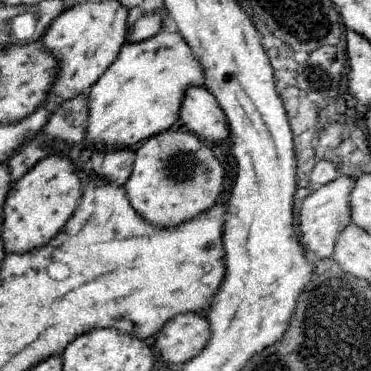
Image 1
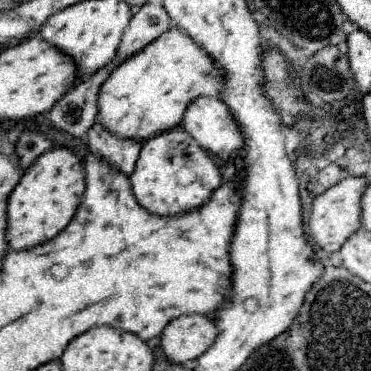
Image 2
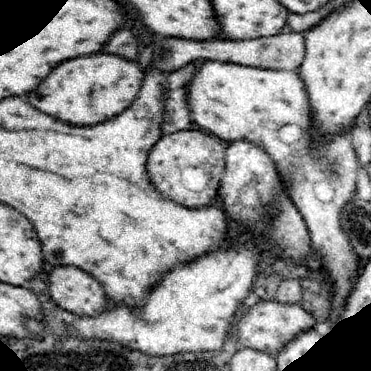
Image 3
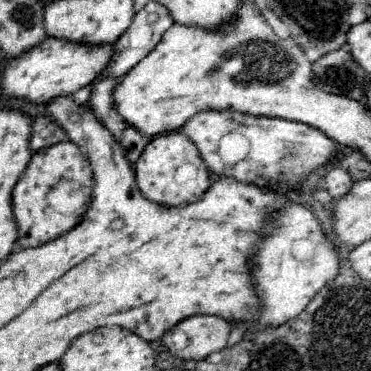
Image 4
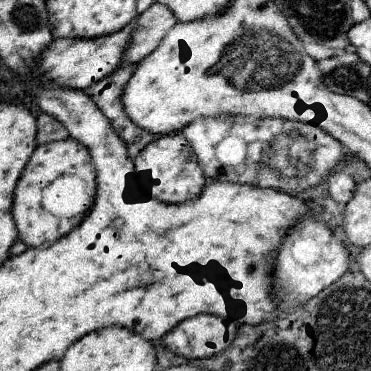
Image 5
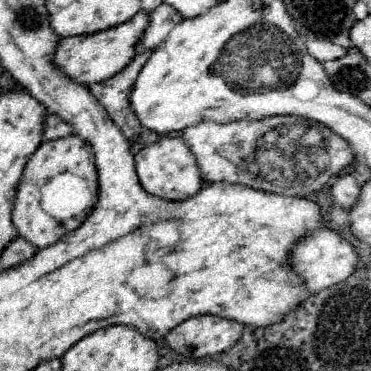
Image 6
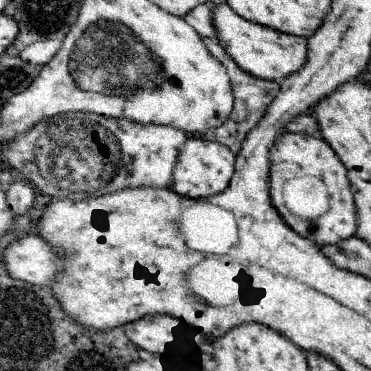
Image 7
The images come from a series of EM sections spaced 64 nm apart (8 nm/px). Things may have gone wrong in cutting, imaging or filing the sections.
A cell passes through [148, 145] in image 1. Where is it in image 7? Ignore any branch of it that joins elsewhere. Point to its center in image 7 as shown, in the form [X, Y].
[204, 169]

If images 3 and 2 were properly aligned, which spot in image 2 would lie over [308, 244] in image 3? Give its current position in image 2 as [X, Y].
[310, 132]

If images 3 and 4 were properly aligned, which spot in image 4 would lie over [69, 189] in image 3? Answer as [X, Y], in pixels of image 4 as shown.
[111, 275]

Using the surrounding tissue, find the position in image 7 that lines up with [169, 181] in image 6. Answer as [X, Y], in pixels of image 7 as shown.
[201, 181]

